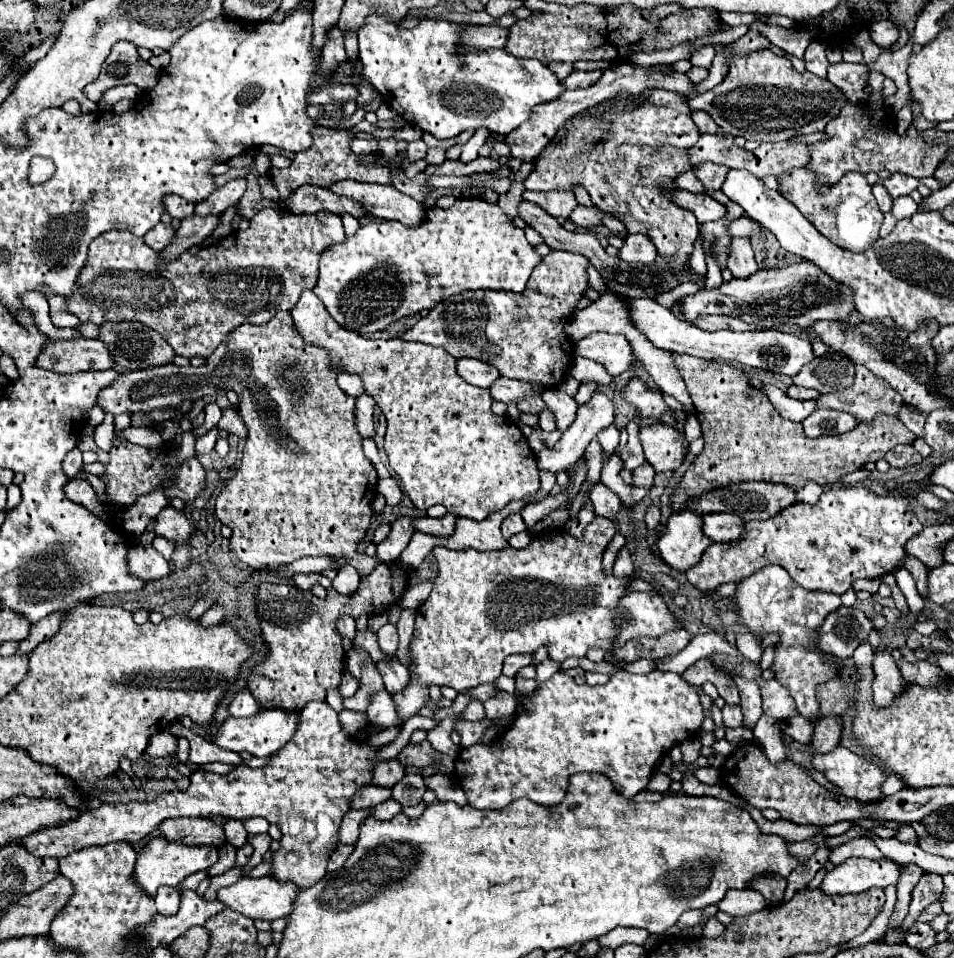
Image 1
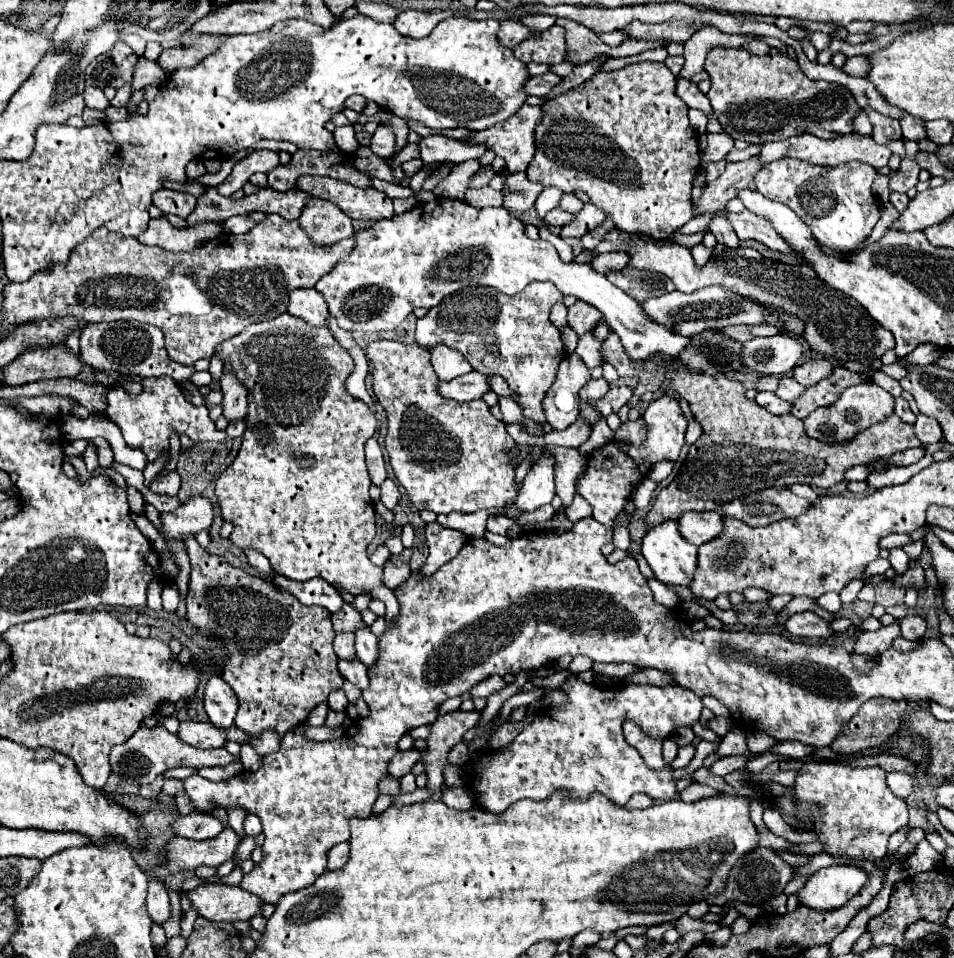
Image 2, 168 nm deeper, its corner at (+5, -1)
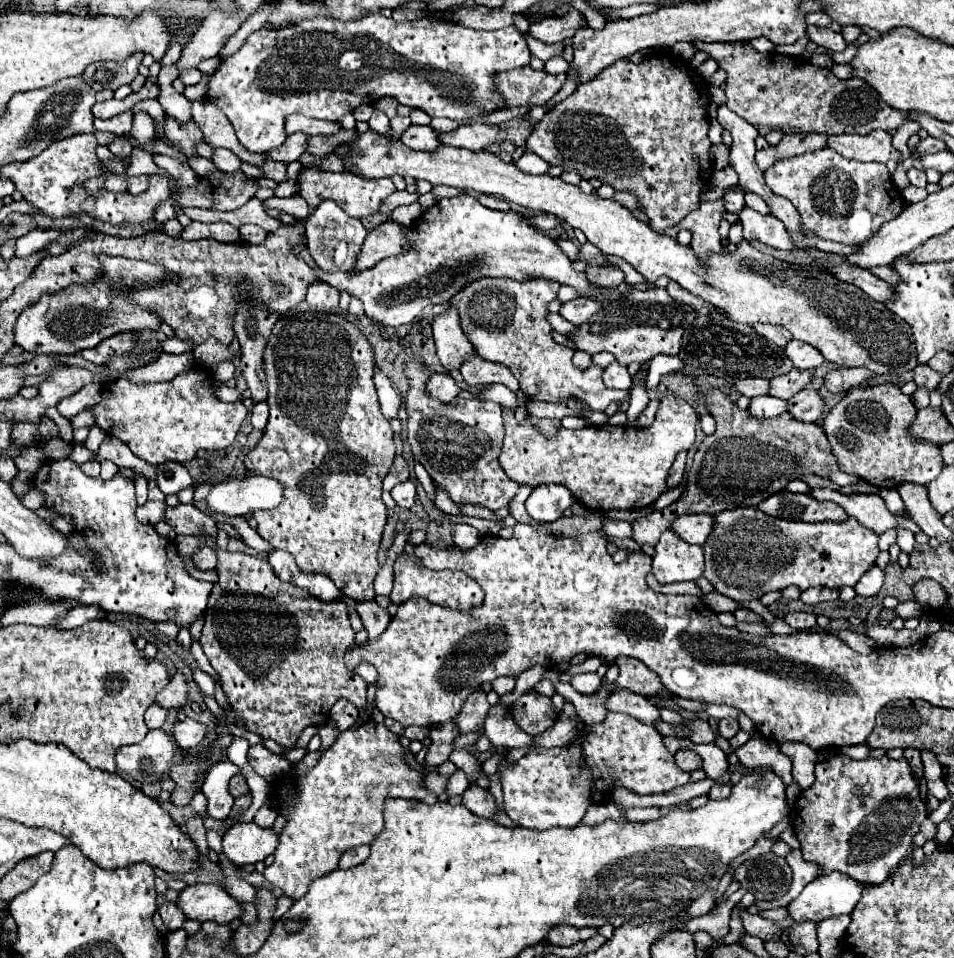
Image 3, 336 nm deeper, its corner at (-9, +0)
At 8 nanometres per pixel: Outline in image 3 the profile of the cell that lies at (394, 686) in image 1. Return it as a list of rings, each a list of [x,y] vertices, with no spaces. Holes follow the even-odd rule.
[[[364,601],[364,603],[358,603],[356,607],[362,623],[364,623],[364,629],[368,631],[368,637],[374,639],[378,637],[390,623],[390,615],[386,609],[380,609],[376,605],[376,601]]]

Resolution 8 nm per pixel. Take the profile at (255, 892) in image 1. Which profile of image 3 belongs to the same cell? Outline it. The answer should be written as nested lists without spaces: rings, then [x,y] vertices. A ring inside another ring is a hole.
[[[210,883],[188,885],[180,893],[176,905],[188,919],[198,921],[230,923],[244,913],[242,903],[236,901],[222,885],[210,885]]]

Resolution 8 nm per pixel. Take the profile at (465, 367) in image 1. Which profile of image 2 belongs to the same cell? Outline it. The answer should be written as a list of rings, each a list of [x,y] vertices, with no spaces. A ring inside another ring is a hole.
[[[436,344],[428,348],[428,352],[432,358],[434,372],[440,380],[452,380],[456,376],[472,372],[472,366],[468,364],[468,360],[464,360],[460,352],[456,352],[454,348],[448,348],[446,344]]]

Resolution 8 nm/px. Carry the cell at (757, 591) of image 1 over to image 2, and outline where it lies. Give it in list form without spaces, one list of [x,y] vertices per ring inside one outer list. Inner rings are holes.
[[[828,592],[828,594],[824,594],[824,596],[818,598],[818,606],[822,606],[828,612],[836,614],[842,608],[842,600],[840,600],[840,596],[836,592]]]

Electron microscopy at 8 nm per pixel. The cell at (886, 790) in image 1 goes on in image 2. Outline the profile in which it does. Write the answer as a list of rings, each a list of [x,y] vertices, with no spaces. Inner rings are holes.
[[[888,772],[888,786],[892,788],[892,792],[896,792],[896,796],[900,798],[908,798],[914,792],[914,782],[908,774],[902,772]]]

